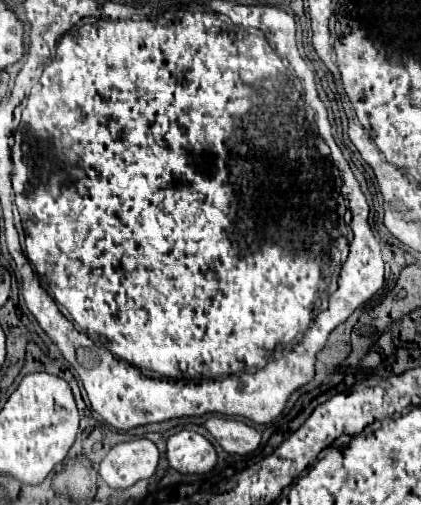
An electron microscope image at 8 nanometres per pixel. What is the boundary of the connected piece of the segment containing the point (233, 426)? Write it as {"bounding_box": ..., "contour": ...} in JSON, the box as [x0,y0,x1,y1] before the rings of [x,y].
{"bounding_box":[205,417,261,455],"contour":[[[211,417],[205,423],[205,427],[227,453],[247,455],[247,453],[255,451],[261,443],[261,432],[241,421]]]}

